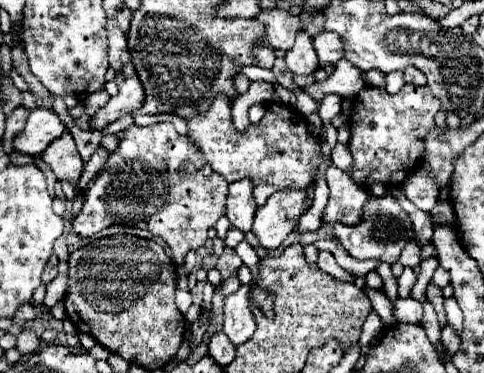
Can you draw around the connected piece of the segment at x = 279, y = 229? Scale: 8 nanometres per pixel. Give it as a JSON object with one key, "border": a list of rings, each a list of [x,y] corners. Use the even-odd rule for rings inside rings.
{"border":[[[277,191],[255,213],[253,233],[265,249],[277,249],[297,227],[299,217],[311,207],[307,191]]]}

